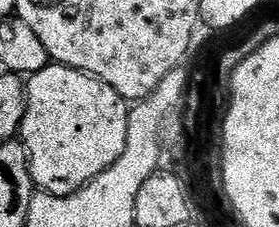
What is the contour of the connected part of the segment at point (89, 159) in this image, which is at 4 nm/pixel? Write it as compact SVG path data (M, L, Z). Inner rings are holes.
M51 62L43 70L39 70L33 76L28 77L25 86L25 113L23 114L19 139L24 144L29 155L29 169L31 170L31 178L33 179L34 185L42 192L50 192L52 196L66 196L67 194L75 194L75 190L87 186L87 182L91 182L91 178L103 174L103 170L110 168L119 158L119 154L123 154L123 146L127 146L129 110L130 105L111 86L107 86L102 80L96 80L96 78L89 76L85 72L68 68L66 64Z

